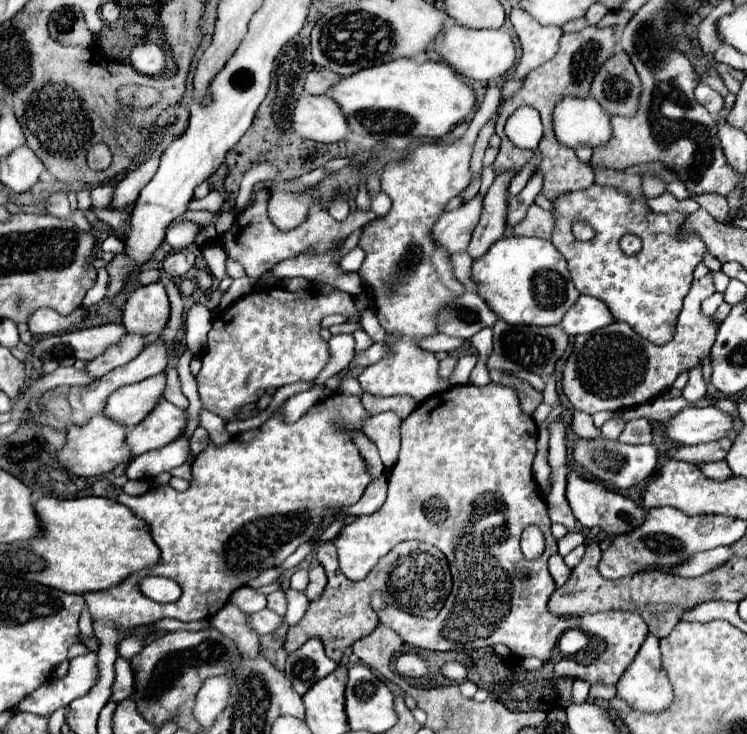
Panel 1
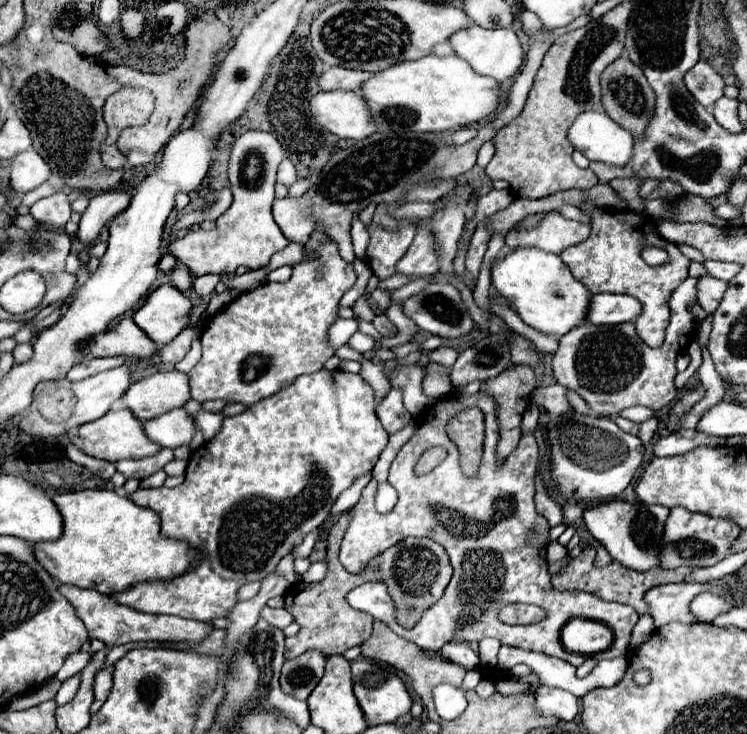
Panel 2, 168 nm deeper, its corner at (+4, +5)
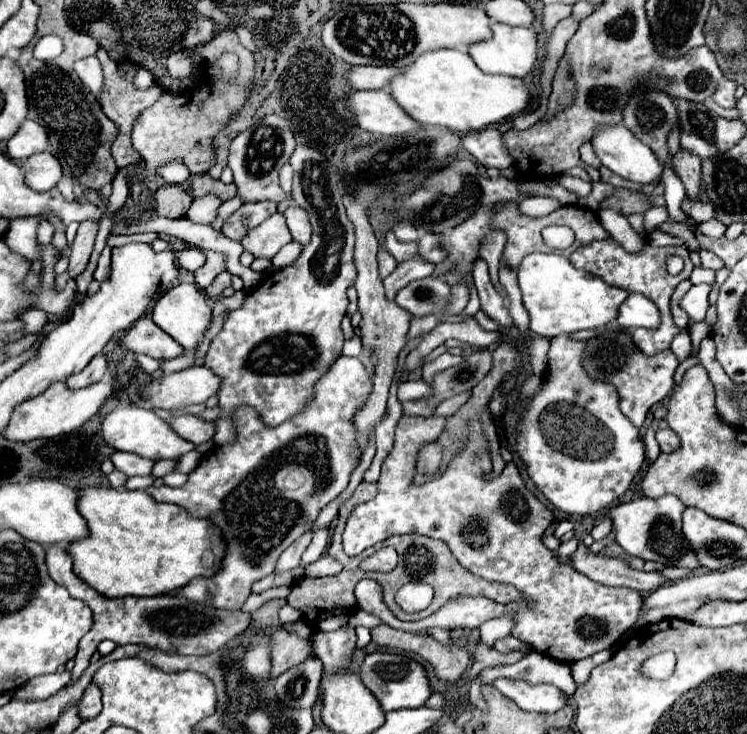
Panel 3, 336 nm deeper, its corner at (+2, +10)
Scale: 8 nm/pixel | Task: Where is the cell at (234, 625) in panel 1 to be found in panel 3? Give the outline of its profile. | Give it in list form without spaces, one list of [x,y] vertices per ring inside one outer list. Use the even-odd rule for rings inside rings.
[[[306,531],[300,539],[296,539],[278,559],[278,565],[276,565],[276,573],[282,573],[282,571],[290,571],[290,569],[296,569],[300,565],[300,555],[302,551],[310,545],[310,539],[312,539],[312,533]]]

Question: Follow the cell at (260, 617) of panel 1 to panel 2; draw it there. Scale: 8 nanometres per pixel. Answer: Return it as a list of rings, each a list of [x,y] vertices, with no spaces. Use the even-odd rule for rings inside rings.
[[[264,608],[262,610],[262,616],[272,624],[272,626],[276,626],[276,628],[286,628],[290,622],[294,622],[294,618],[292,618],[292,614],[288,612],[288,610],[284,610],[284,608],[278,608],[278,610],[274,610],[274,608]]]

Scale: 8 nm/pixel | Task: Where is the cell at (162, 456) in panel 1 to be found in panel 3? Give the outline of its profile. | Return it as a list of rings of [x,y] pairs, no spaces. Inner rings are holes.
[[[116,451],[110,459],[112,459],[114,467],[118,471],[126,473],[128,477],[134,477],[134,475],[150,475],[152,473],[152,467],[154,467],[154,461],[144,459],[144,457],[138,457],[134,453]]]

